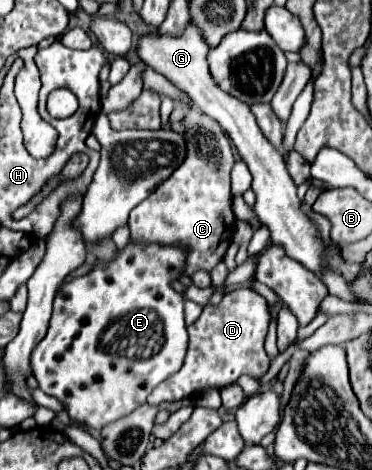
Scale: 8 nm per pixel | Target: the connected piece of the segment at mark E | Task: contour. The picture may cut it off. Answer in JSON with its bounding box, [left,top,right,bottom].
[31,244,187,430]

